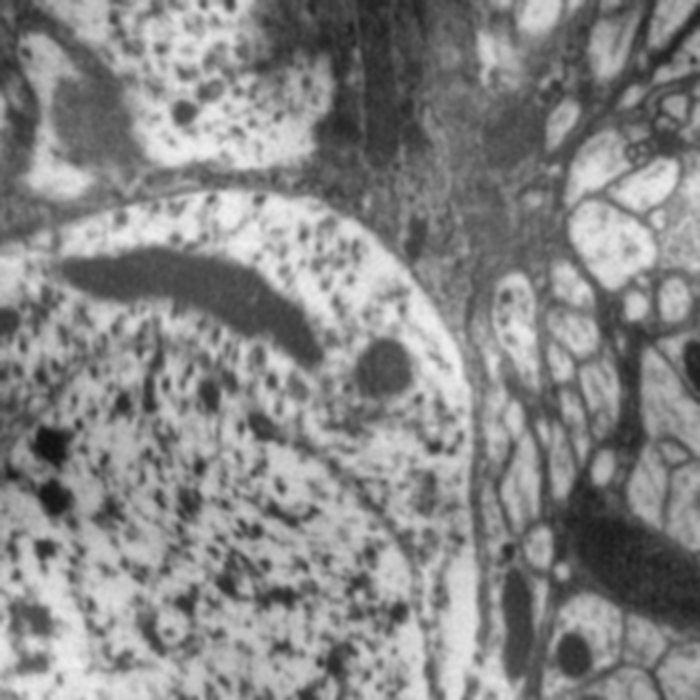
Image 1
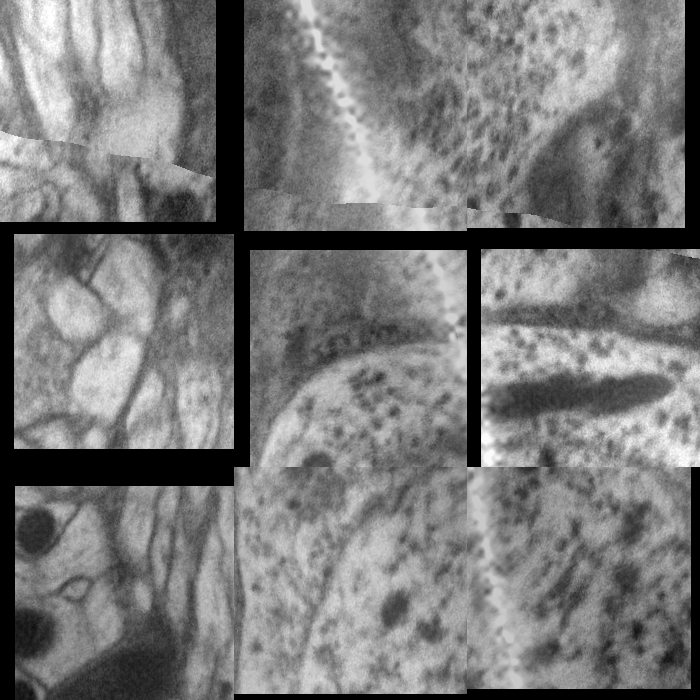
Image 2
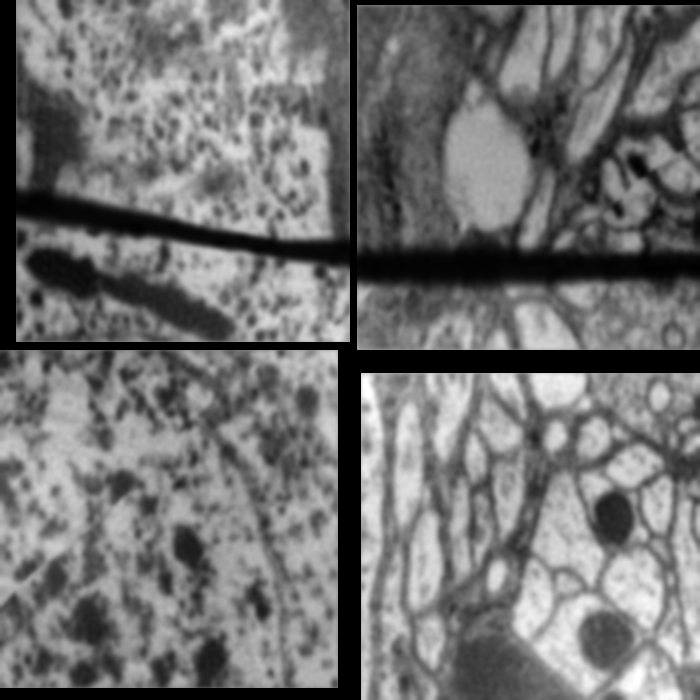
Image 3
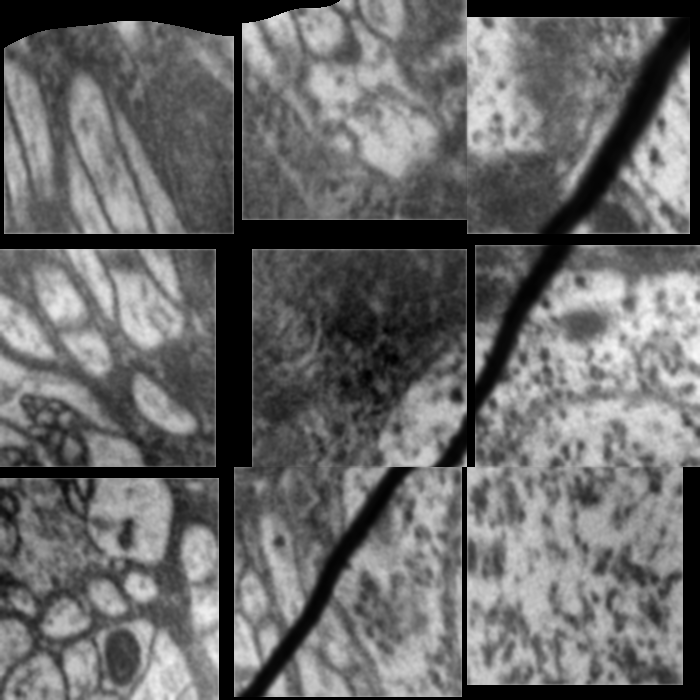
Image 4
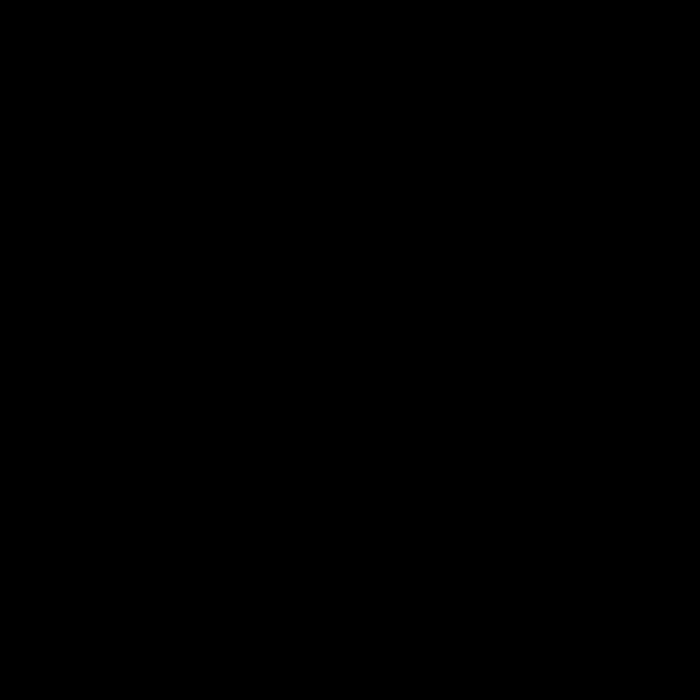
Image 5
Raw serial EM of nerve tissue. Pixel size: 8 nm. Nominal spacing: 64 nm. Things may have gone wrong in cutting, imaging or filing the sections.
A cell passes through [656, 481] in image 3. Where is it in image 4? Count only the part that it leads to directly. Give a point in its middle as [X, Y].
[80, 660]

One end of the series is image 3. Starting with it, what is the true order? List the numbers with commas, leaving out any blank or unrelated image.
3, 2, 1, 4

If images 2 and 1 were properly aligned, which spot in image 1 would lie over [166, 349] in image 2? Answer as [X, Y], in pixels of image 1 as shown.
[543, 234]

